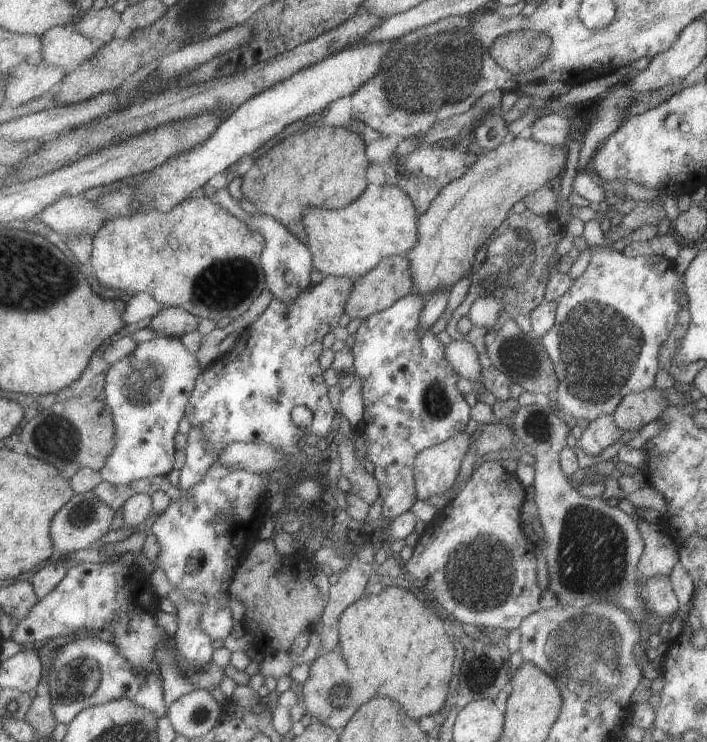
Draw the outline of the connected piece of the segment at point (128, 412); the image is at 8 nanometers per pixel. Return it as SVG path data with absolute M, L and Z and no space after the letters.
M165 335L146 343L139 343L131 354L111 365L105 383L105 402L113 411L117 427L117 446L101 470L105 481L116 485L128 485L144 478L167 475L175 468L178 453L175 448L175 436L179 432L179 422L186 416L190 396L203 371L197 356L185 346L182 338Z

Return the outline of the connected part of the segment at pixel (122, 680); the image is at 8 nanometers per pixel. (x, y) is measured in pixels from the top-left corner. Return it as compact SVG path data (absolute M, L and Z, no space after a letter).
M87 637L67 643L60 650L60 654L54 661L52 674L50 675L50 691L52 694L52 707L58 722L69 724L81 711L86 708L108 703L113 699L133 699L137 704L154 712L158 718L169 713L165 704L165 690L162 692L163 680L160 674L139 672L132 662L125 658L115 643L107 643L95 637Z

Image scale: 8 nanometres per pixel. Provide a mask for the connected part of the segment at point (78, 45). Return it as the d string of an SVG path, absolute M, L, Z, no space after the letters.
M73 25L50 28L40 39L45 62L63 67L69 73L92 59L99 50Z

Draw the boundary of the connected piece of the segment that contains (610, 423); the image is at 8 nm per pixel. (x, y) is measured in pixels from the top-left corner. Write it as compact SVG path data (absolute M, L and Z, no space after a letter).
M612 414L590 421L578 438L578 446L583 453L591 456L599 454L604 448L621 438L623 431L616 427Z

